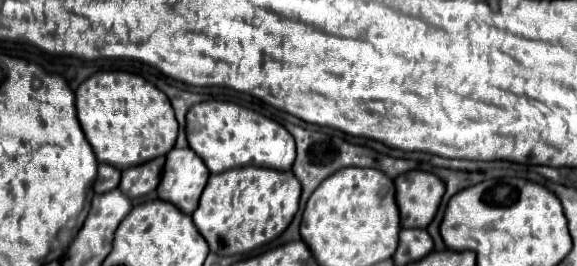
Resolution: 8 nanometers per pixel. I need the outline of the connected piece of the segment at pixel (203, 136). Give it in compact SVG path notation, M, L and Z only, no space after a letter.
M201 102L187 112L187 142L201 160L207 164L209 172L219 174L237 166L267 166L275 170L291 170L295 160L293 136L271 122L263 114L249 108L241 108L231 102Z

